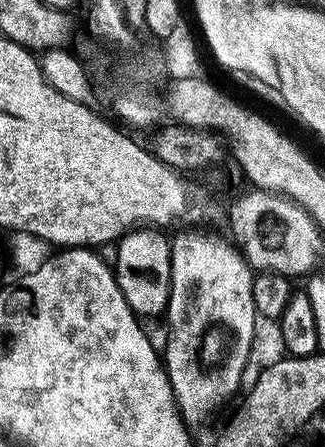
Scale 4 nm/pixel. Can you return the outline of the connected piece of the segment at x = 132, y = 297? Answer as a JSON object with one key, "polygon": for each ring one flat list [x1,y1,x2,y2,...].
{"polygon":[[137,228,126,233,117,243,116,262,114,261,117,284,125,300,135,312,135,315,144,317,161,315,169,303,171,282,171,250,168,236,164,236,156,228]]}

